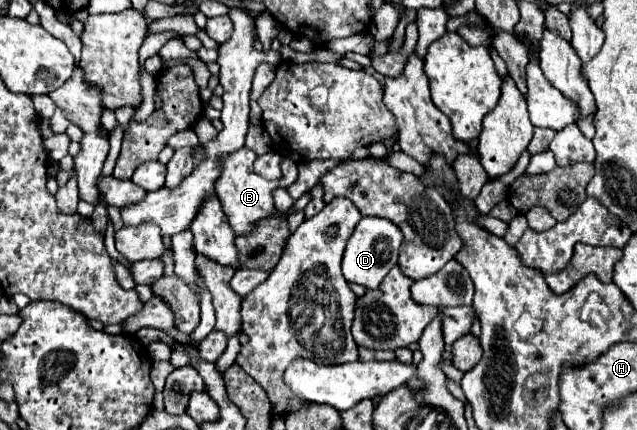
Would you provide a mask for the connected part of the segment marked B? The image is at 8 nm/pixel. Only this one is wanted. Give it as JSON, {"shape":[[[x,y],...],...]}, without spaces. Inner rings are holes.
{"shape":[[[245,146],[241,150],[235,150],[233,154],[225,154],[225,158],[219,158],[221,174],[217,178],[215,192],[217,192],[217,198],[223,206],[235,234],[249,234],[251,228],[257,224],[257,220],[269,216],[275,210],[273,196],[271,196],[273,188],[277,188],[277,186],[287,188],[289,184],[293,184],[297,180],[297,164],[291,158],[283,157],[281,161],[283,174],[281,182],[269,182],[269,180],[257,176],[255,170],[253,170],[253,162],[255,162],[255,152],[245,148]]]}

